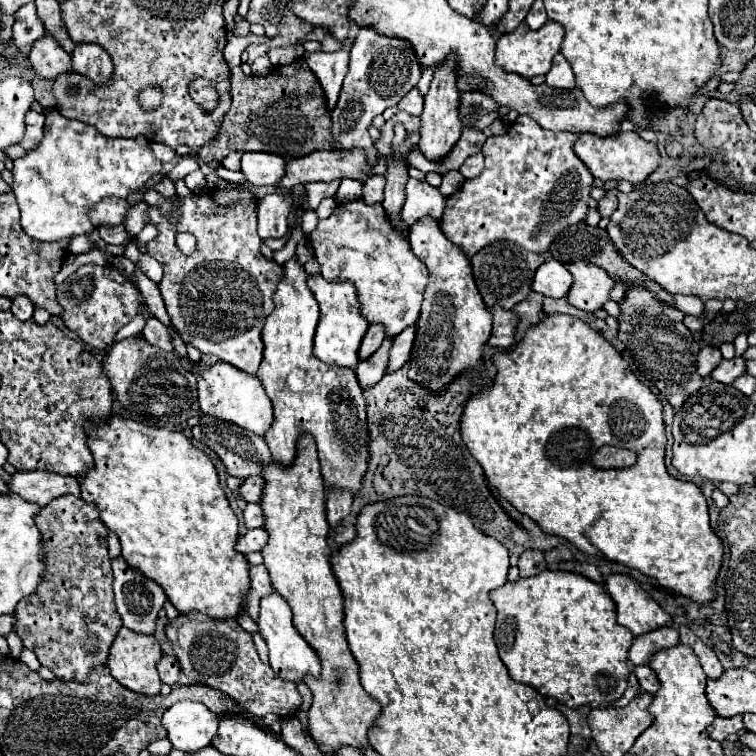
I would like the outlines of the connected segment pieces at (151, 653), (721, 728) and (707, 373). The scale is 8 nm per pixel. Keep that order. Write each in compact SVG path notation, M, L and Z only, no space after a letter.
M121 626L121 630L111 646L111 652L109 652L107 668L111 670L111 676L125 688L139 692L139 694L155 696L161 692L161 686L163 686L163 682L159 680L159 674L157 674L157 660L161 660L161 656L163 656L163 648L155 636L129 632L129 628Z
M717 716L713 720L713 724L707 728L709 736L715 738L715 740L719 740L719 742L727 740L727 736L731 736L735 732L741 732L741 730L743 730L743 718L741 716L731 716L731 718Z
M703 346L699 356L697 356L697 372L703 376L703 378L711 378L711 372L713 368L717 368L717 364L723 360L719 348L715 346Z

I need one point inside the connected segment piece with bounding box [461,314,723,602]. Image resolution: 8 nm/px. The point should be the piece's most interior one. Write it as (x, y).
(563, 391)

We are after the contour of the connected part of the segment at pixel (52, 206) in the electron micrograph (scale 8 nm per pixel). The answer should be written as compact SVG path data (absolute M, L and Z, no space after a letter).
M57 110L45 116L45 138L41 144L13 162L13 194L21 210L21 228L35 240L57 242L91 234L97 230L89 220L93 204L99 204L105 196L127 198L161 172L161 162L147 144L101 136L91 124L69 120Z

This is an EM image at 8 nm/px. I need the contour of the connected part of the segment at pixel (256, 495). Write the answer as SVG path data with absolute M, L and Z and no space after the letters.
M249 476L243 486L239 488L239 494L247 500L247 502L259 502L261 500L261 492L263 492L265 484L261 476Z

